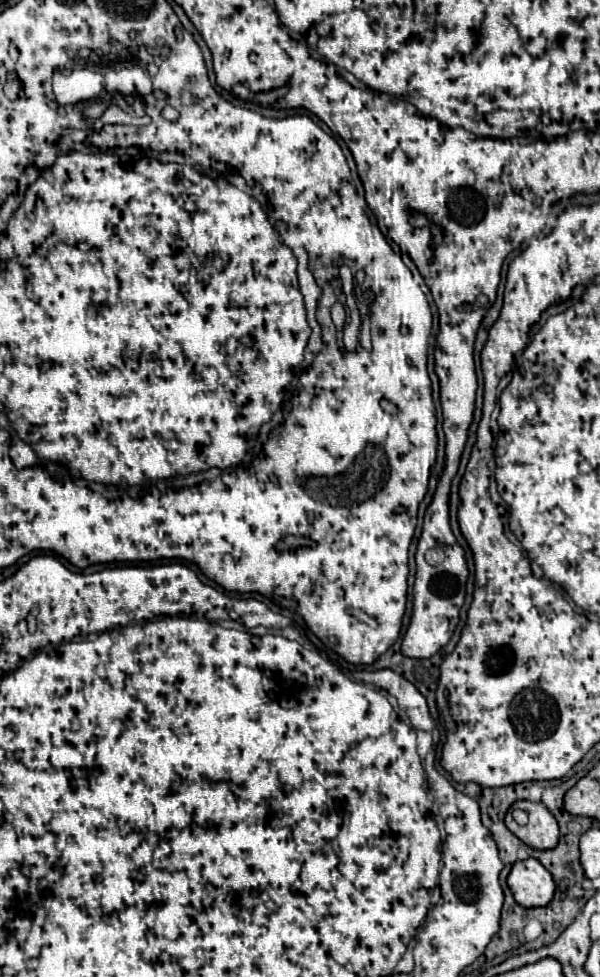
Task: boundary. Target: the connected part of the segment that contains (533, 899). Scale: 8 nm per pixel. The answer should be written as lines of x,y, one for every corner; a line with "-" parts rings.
536,859
514,863
508,875
508,887
516,903
526,909
548,905
556,889
550,871

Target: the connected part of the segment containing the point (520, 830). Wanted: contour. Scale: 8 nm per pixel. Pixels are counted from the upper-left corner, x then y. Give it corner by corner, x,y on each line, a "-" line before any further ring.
518,801
514,807
528,813
528,823
520,827
510,813
506,813
506,827
526,845
534,849
554,849
558,845
558,823
554,815
542,805
532,801

